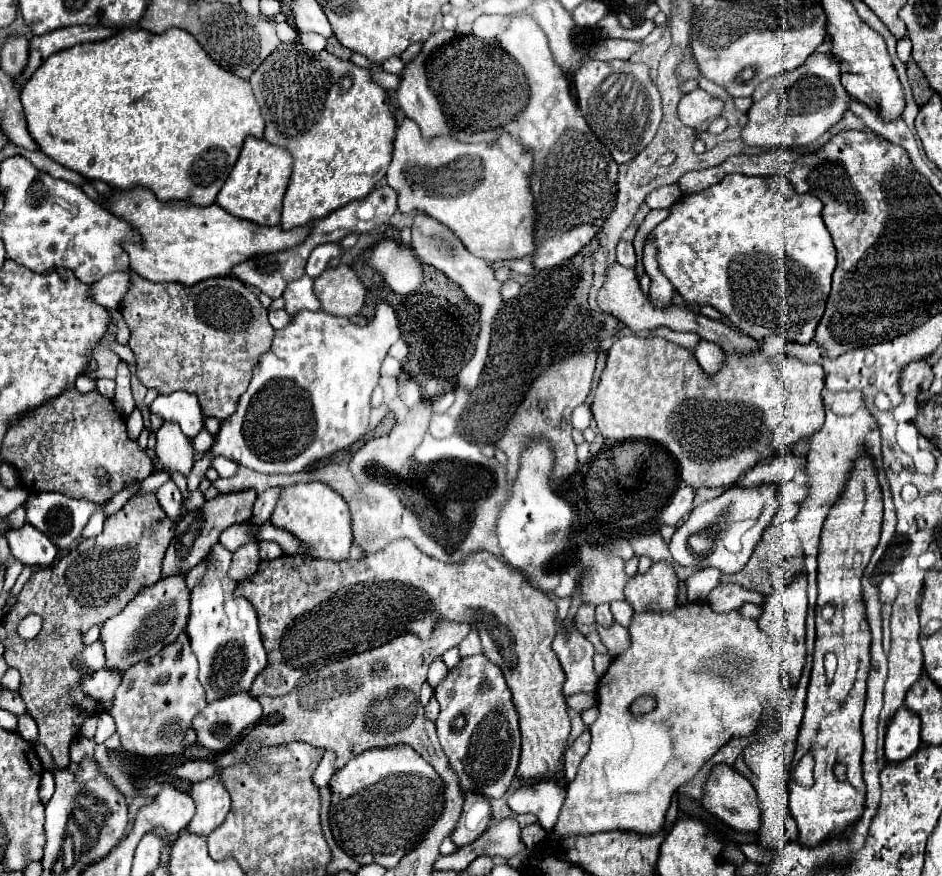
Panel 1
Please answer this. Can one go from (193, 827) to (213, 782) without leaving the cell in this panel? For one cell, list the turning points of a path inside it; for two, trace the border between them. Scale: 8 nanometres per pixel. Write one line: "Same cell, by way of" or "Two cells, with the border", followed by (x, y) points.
Same cell, by way of (208, 793)

